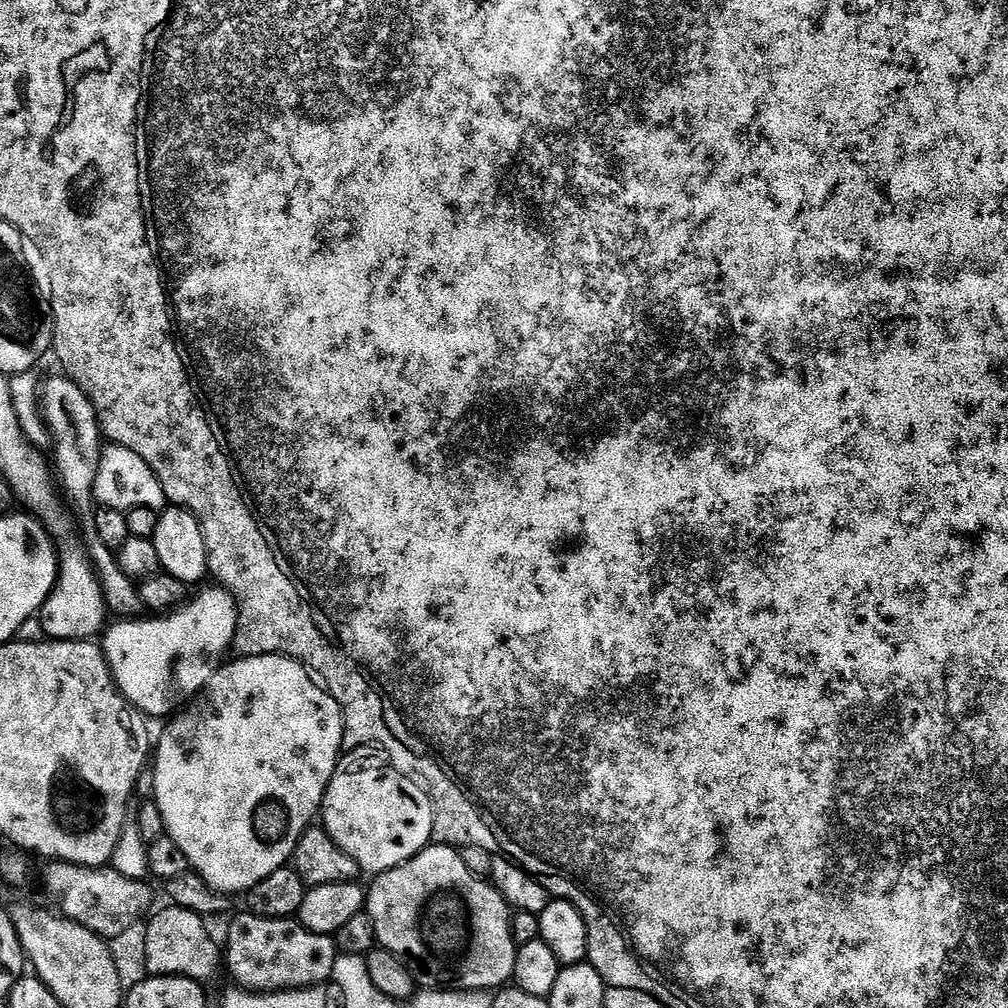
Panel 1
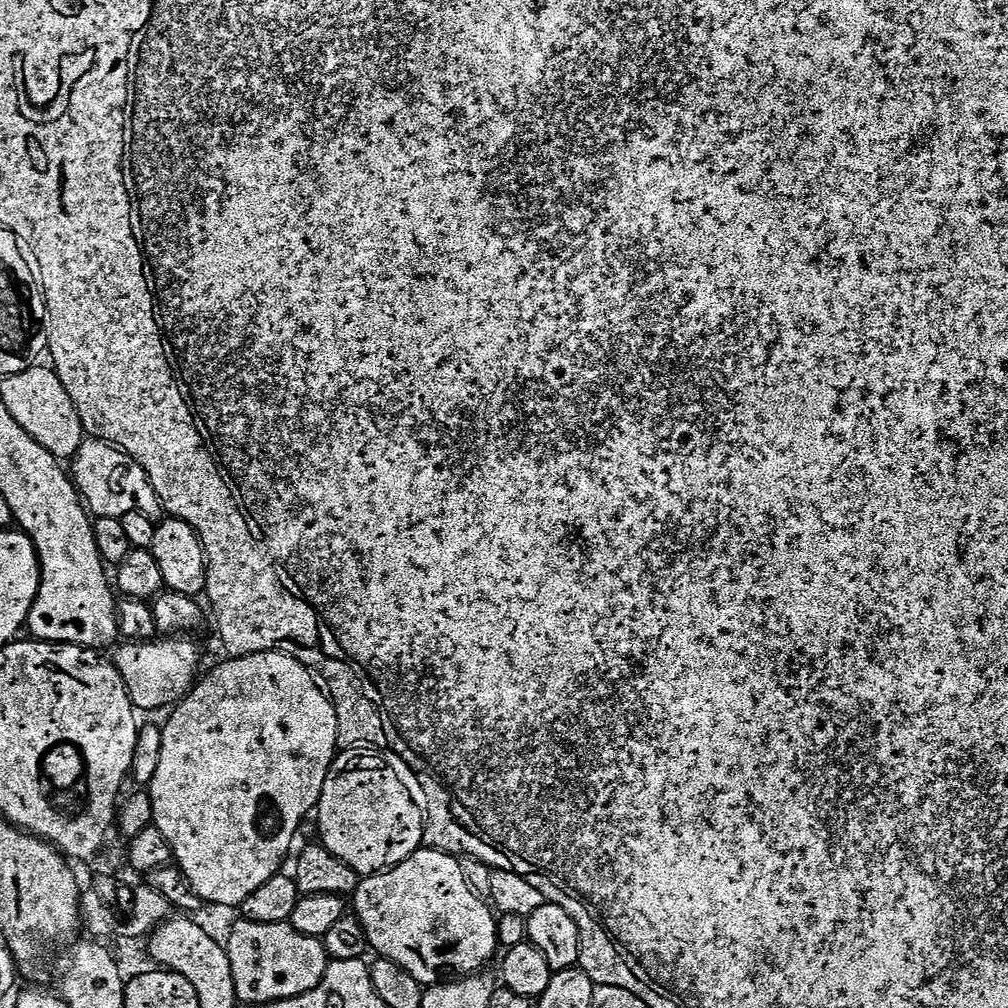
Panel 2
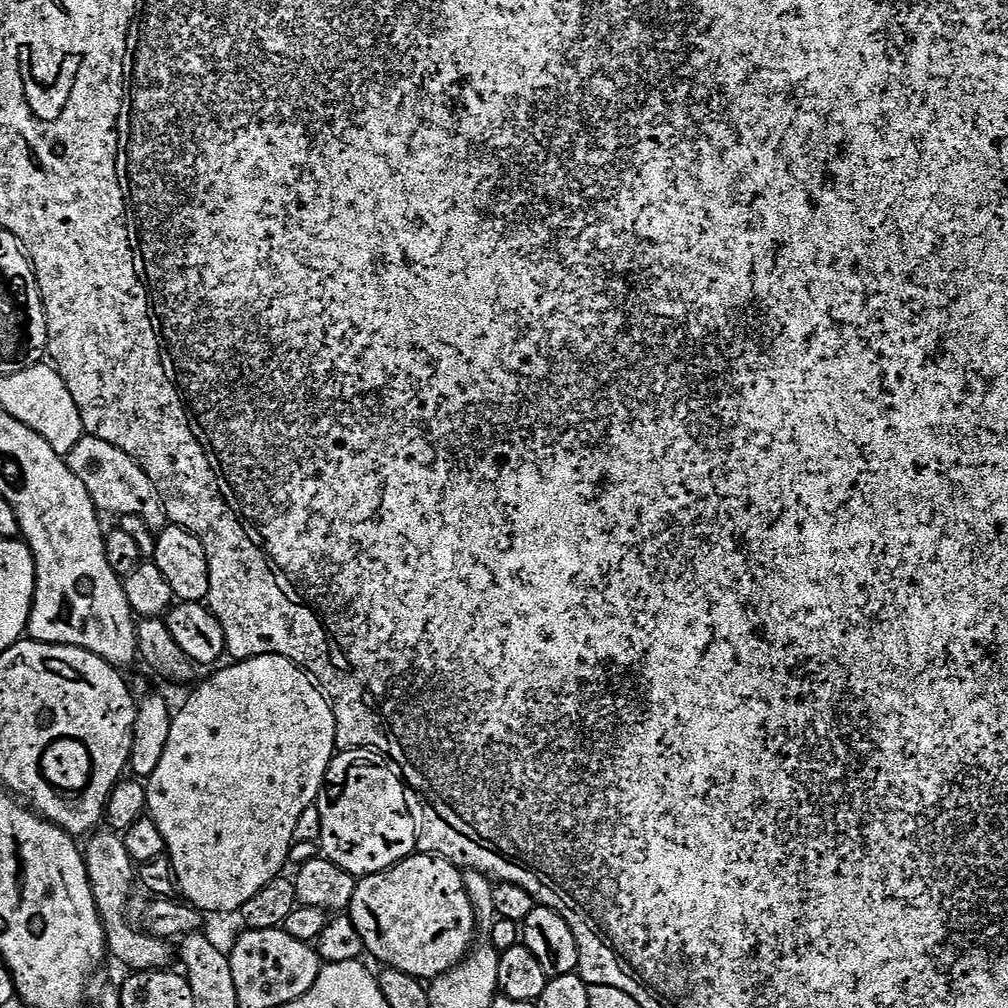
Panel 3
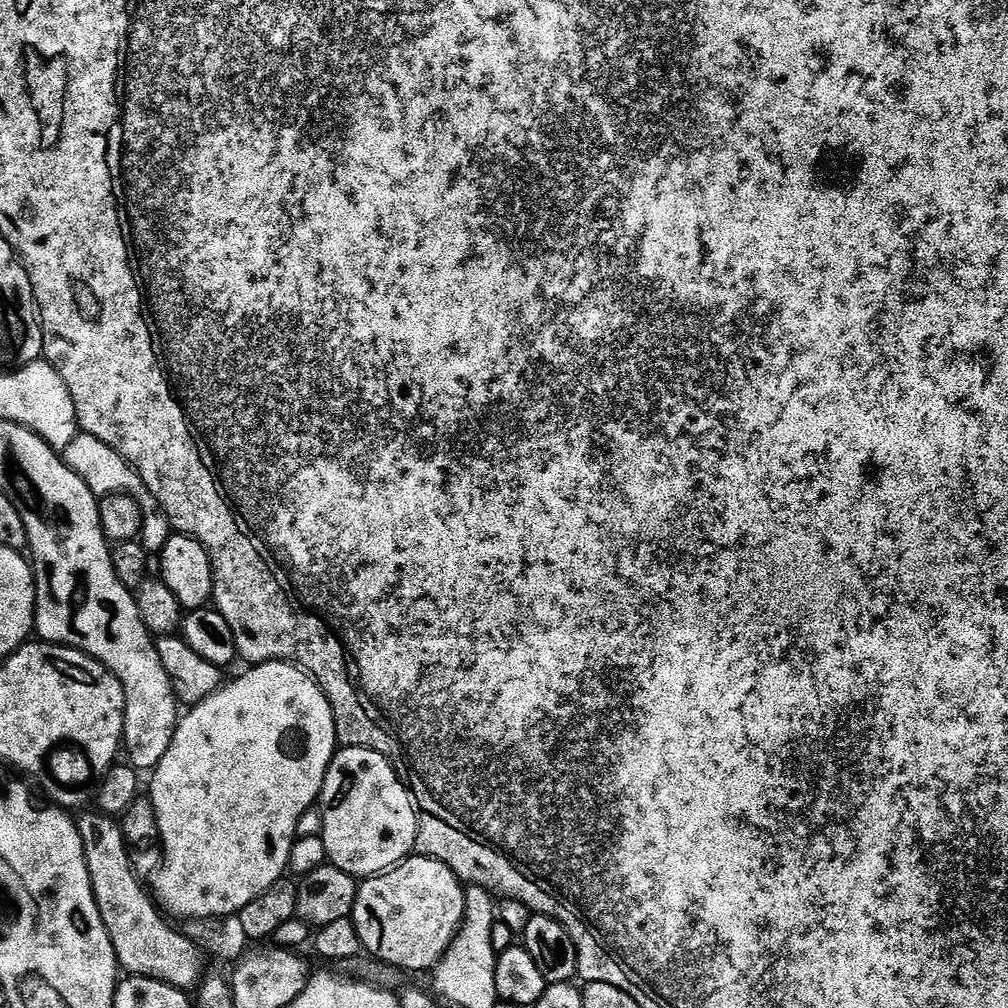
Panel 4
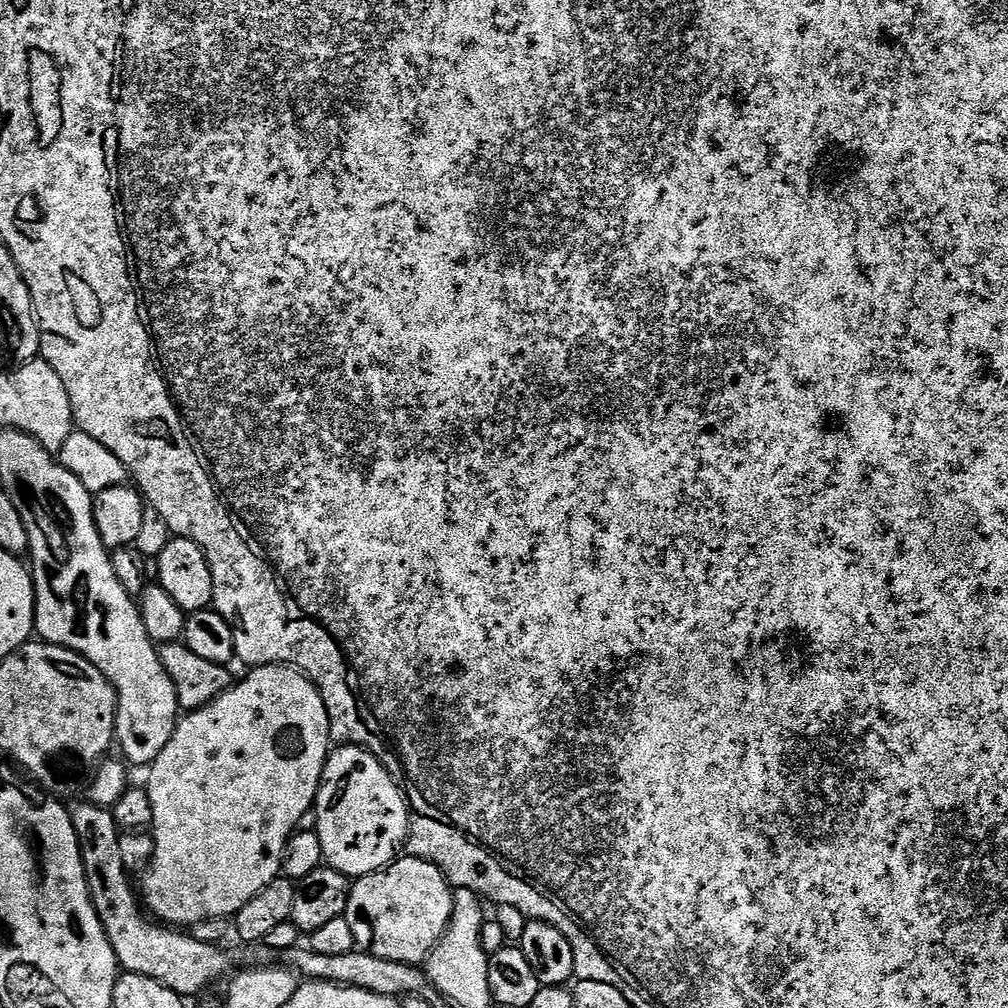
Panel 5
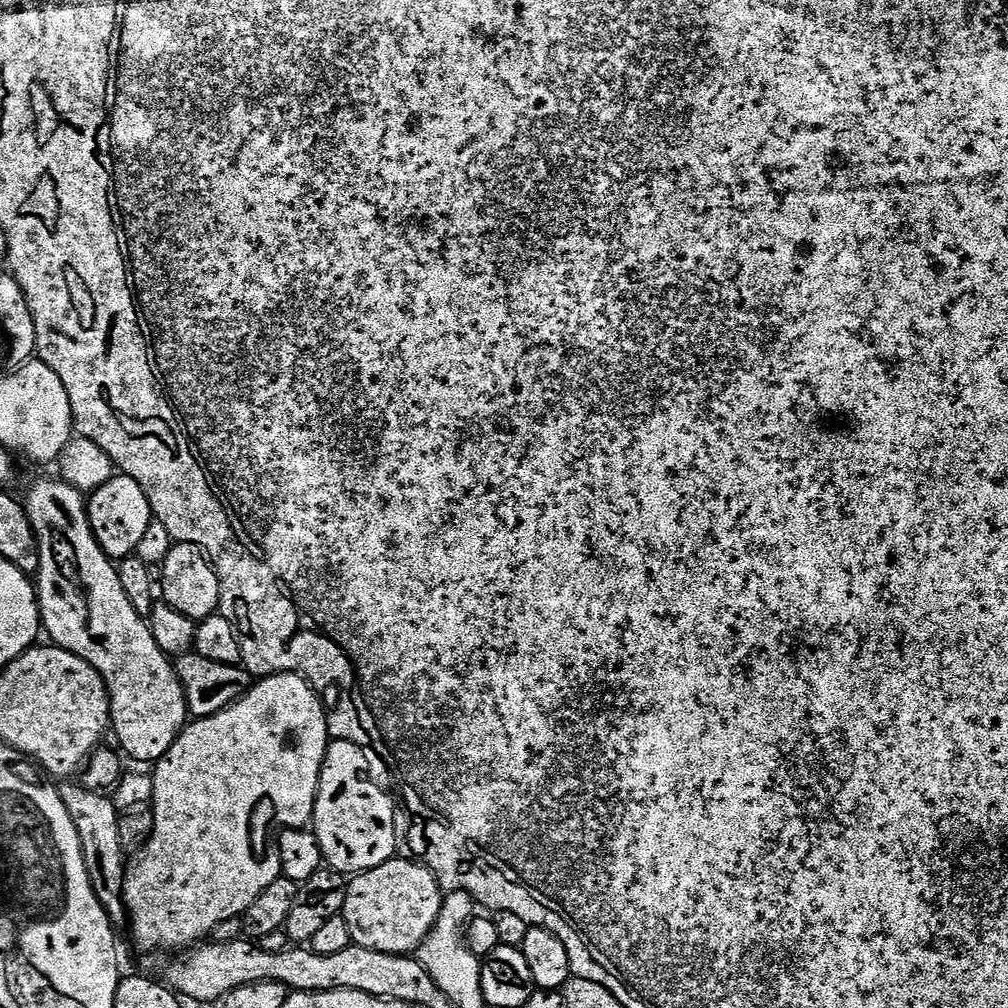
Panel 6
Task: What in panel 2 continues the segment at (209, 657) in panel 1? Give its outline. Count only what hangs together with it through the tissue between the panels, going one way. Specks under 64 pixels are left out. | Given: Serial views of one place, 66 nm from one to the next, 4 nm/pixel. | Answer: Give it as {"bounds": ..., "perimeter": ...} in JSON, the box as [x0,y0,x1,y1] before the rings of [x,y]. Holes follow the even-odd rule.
{"bounds":[115,638,201,712],"perimeter":[[[153,638],[143,642],[124,642],[115,649],[116,669],[122,674],[137,709],[144,711],[145,708],[148,712],[155,708],[167,709],[173,701],[183,700],[192,691],[201,668],[200,648],[190,639],[192,638]]]}

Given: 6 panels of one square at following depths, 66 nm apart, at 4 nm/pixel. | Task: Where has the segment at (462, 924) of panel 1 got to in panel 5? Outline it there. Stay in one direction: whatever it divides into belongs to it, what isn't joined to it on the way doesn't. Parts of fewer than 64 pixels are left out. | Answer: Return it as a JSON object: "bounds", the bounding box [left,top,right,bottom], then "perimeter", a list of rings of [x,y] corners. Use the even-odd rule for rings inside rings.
{"bounds":[343,854,453,966],"perimeter":[[[404,854],[387,868],[361,876],[353,883],[343,918],[353,930],[357,949],[390,962],[420,966],[451,922],[453,891],[438,866]]]}

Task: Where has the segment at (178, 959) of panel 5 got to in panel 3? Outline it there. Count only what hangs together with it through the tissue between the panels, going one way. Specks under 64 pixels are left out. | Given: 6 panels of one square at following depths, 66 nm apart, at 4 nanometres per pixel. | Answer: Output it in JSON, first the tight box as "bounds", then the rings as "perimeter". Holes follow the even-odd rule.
{"bounds":[82,830,174,972],"perimeter":[[[97,830],[87,837],[86,843],[82,848],[84,865],[88,871],[88,881],[92,884],[100,921],[104,923],[104,942],[111,959],[113,956],[118,963],[125,964],[132,972],[158,972],[167,969],[171,965],[168,963],[172,956],[174,960],[173,945],[139,927],[136,929],[128,921],[128,895],[132,892],[132,880],[134,884],[138,872],[130,854],[126,854],[123,835],[111,830]]]}

